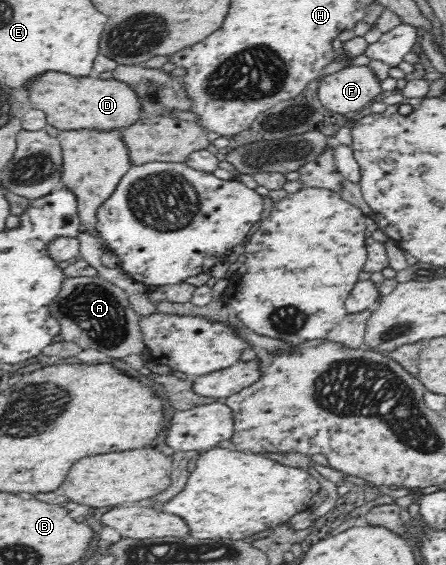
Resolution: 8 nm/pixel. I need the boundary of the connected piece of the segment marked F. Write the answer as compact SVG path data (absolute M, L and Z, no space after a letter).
M352 66L322 76L317 87L320 103L336 113L350 113L352 118L364 113L378 97L381 81L368 66Z

